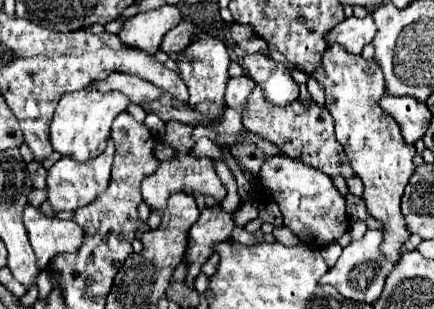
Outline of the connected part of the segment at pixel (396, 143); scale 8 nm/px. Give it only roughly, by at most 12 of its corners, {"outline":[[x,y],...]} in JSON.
{"outline":[[331,45],[313,73],[335,139],[383,223],[383,253],[409,239],[399,203],[415,147],[379,109],[377,61]]}

